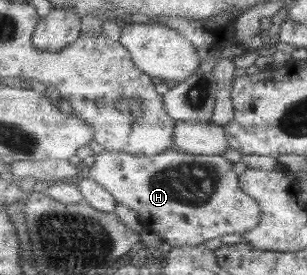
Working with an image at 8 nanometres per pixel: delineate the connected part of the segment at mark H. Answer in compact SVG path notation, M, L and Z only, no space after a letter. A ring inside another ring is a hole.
M176 148L155 157L104 151L96 156L96 162L85 175L107 188L120 204L136 211L144 227L160 234L173 247L204 245L226 234L243 235L263 221L263 206L243 189L241 175L234 172L234 163L224 155L190 154Z

